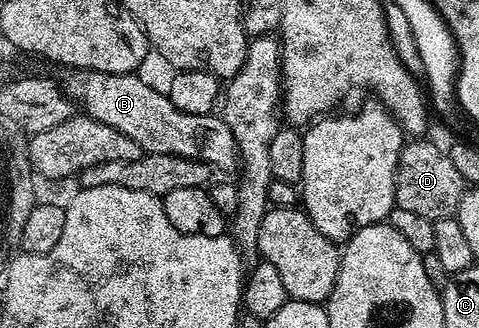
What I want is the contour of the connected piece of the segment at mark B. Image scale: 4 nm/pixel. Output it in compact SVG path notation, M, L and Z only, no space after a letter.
M69 69L64 75L66 95L84 114L90 115L95 121L103 121L103 125L111 125L111 129L119 129L119 133L131 137L131 141L135 141L142 152L191 157L208 163L218 172L229 171L232 167L234 170L238 166L235 137L231 137L231 129L227 129L224 119L213 113L196 115L175 109L168 94L164 90L156 91L151 84L144 83L140 74L120 75Z

